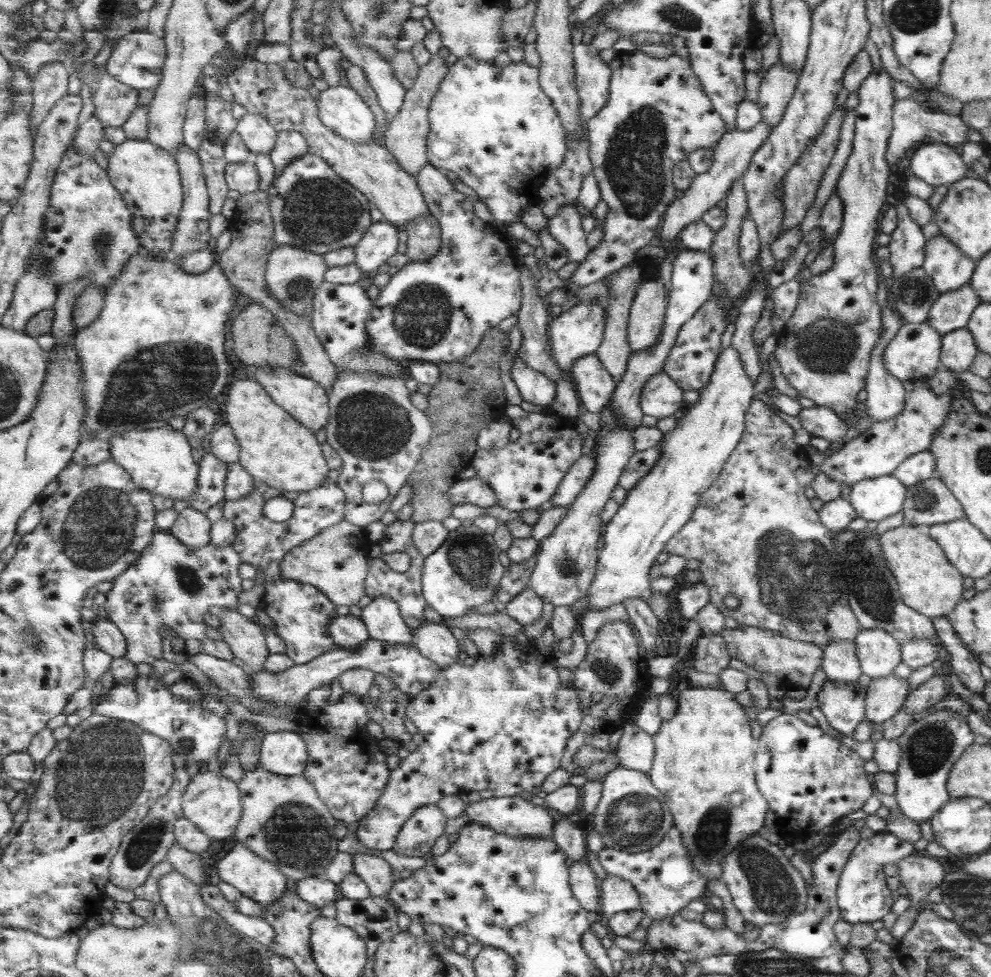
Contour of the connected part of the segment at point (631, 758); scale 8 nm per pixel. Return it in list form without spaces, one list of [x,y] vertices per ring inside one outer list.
[[[625,721],[621,726],[624,728],[624,734],[616,751],[622,759],[622,765],[650,774],[656,760],[655,737],[637,723],[628,724]]]

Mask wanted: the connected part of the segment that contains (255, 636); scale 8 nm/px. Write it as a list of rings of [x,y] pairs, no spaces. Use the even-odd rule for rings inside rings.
[[[227,610],[218,628],[222,636],[252,672],[267,670],[267,662],[273,653],[269,648],[263,625],[256,624],[238,611]]]

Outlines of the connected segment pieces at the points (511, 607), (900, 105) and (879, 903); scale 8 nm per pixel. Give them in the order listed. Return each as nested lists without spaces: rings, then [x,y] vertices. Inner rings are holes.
[[[529,587],[506,604],[504,609],[509,616],[522,622],[524,626],[536,624],[538,620],[544,619],[544,598]]]
[[[911,95],[894,101],[892,121],[893,130],[885,154],[889,168],[892,163],[896,163],[898,158],[904,156],[906,151],[918,140],[933,140],[951,147],[958,146],[968,140],[968,131],[971,129],[962,121],[960,115],[947,114],[942,110],[927,112]]]
[[[886,832],[872,836],[869,840],[860,840],[856,844],[855,850],[843,867],[836,890],[836,900],[840,909],[840,919],[846,920],[850,924],[858,922],[876,922],[883,920],[892,910],[891,891],[888,889],[884,866],[886,864],[896,864],[900,860],[908,859],[914,855],[914,846],[910,842],[904,842],[894,835]]]

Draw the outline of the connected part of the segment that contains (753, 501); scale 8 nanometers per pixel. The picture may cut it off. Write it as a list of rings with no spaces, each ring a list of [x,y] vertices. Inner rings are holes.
[[[755,399],[752,401],[751,407],[747,411],[746,432],[742,436],[742,440],[732,451],[727,465],[723,468],[723,473],[719,476],[712,486],[703,494],[703,498],[699,502],[699,506],[695,508],[692,520],[668,543],[666,550],[668,553],[684,556],[686,560],[699,560],[699,570],[702,573],[702,583],[708,586],[710,591],[711,604],[720,610],[724,617],[734,618],[740,625],[751,627],[765,628],[774,631],[782,636],[792,640],[801,640],[802,642],[812,642],[819,647],[823,647],[830,642],[836,640],[854,640],[856,635],[863,629],[861,624],[852,613],[848,605],[848,593],[846,592],[845,568],[840,558],[840,553],[836,552],[833,538],[835,533],[828,530],[820,521],[820,515],[815,508],[812,508],[810,499],[806,497],[806,488],[812,484],[816,478],[816,471],[807,455],[803,446],[796,444],[794,441],[794,429],[786,423],[779,415],[776,415],[767,404]],[[732,594],[740,601],[740,607],[737,610],[730,610],[724,605],[724,597]]]

